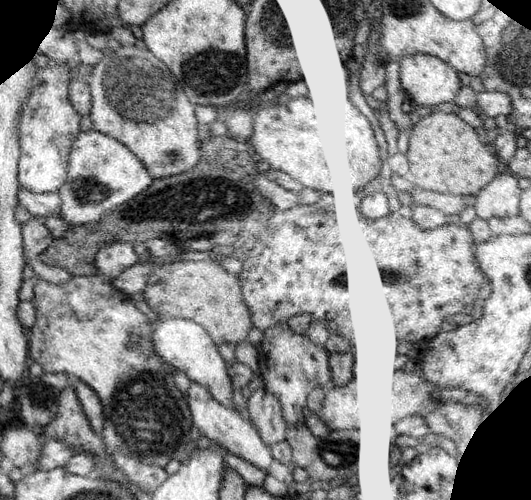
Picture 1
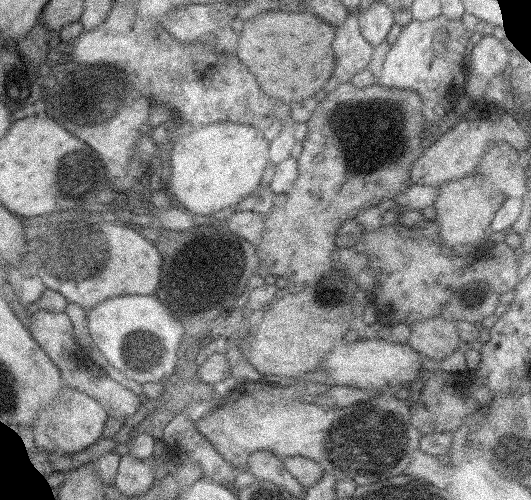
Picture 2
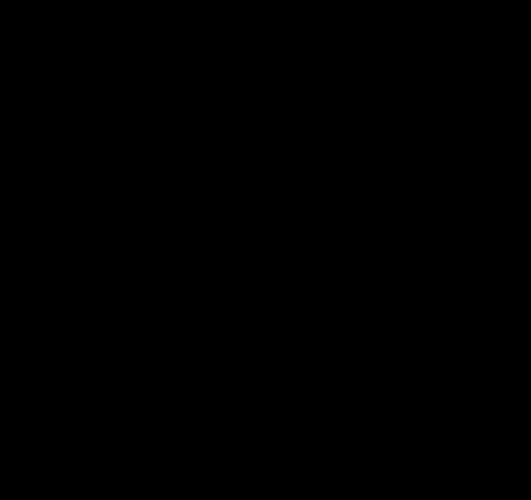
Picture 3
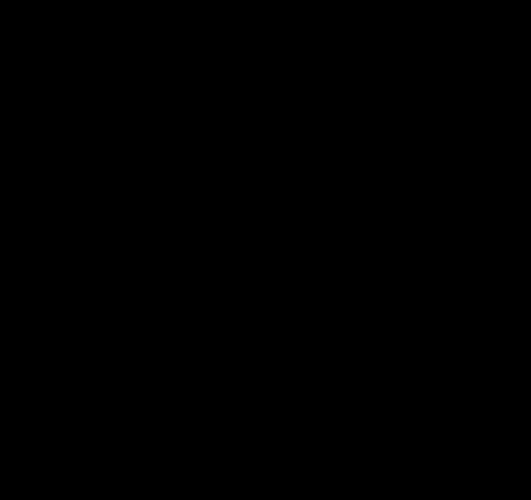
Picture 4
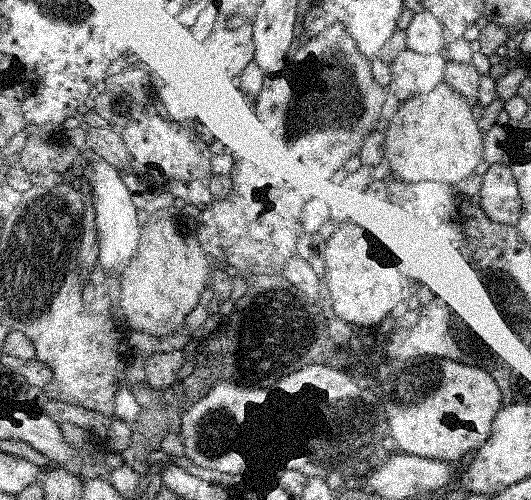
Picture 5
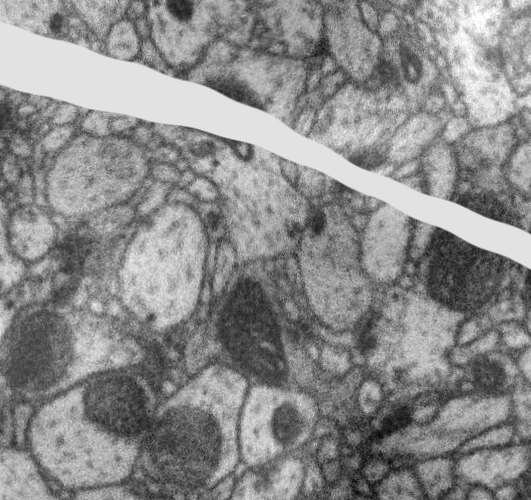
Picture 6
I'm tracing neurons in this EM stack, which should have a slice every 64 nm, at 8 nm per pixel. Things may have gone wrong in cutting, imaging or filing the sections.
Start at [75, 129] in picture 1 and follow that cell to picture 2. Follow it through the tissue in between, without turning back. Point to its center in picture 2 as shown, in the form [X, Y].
[54, 336]

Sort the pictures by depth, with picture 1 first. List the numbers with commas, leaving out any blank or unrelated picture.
1, 6, 5, 2

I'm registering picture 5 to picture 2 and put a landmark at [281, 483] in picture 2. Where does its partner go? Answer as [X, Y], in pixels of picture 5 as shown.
[17, 369]

